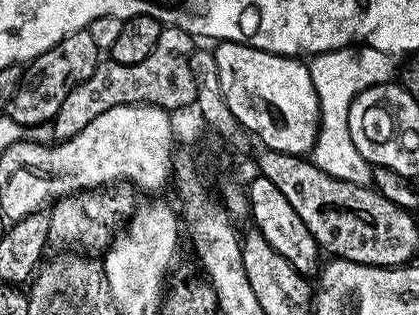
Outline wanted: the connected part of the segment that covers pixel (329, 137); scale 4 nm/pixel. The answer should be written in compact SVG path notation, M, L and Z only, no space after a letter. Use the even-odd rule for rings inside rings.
M364 42L348 48L322 52L308 61L311 82L315 86L321 111L321 128L313 144L311 162L319 170L331 174L331 178L339 178L343 182L352 184L372 185L373 168L363 158L363 154L355 150L355 142L351 142L349 129L351 102L360 92L371 86L390 83L395 76L393 64L395 64L394 57L389 53L372 48Z

